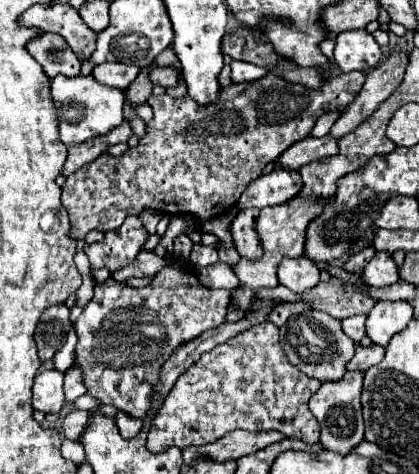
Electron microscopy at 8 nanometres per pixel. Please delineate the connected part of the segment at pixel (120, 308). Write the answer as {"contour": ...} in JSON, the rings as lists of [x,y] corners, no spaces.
{"contour":[[[162,268],[152,278],[152,284],[146,288],[130,288],[110,278],[102,284],[96,284],[94,298],[86,304],[84,312],[74,322],[74,330],[78,336],[78,344],[74,350],[74,366],[80,368],[84,386],[94,398],[102,400],[104,404],[116,406],[120,412],[132,414],[132,418],[142,420],[150,408],[152,386],[158,382],[158,374],[166,358],[170,358],[174,348],[178,348],[182,342],[190,342],[204,330],[220,326],[226,320],[228,302],[228,290],[204,288],[194,276],[194,272],[182,268]]]}

